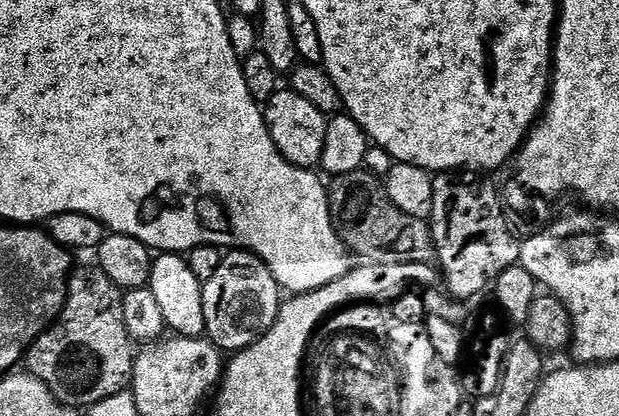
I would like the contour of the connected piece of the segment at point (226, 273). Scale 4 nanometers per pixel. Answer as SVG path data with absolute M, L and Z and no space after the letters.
M228 251L213 278L203 284L206 339L227 354L253 346L273 326L280 303L281 289L270 266L253 252Z

